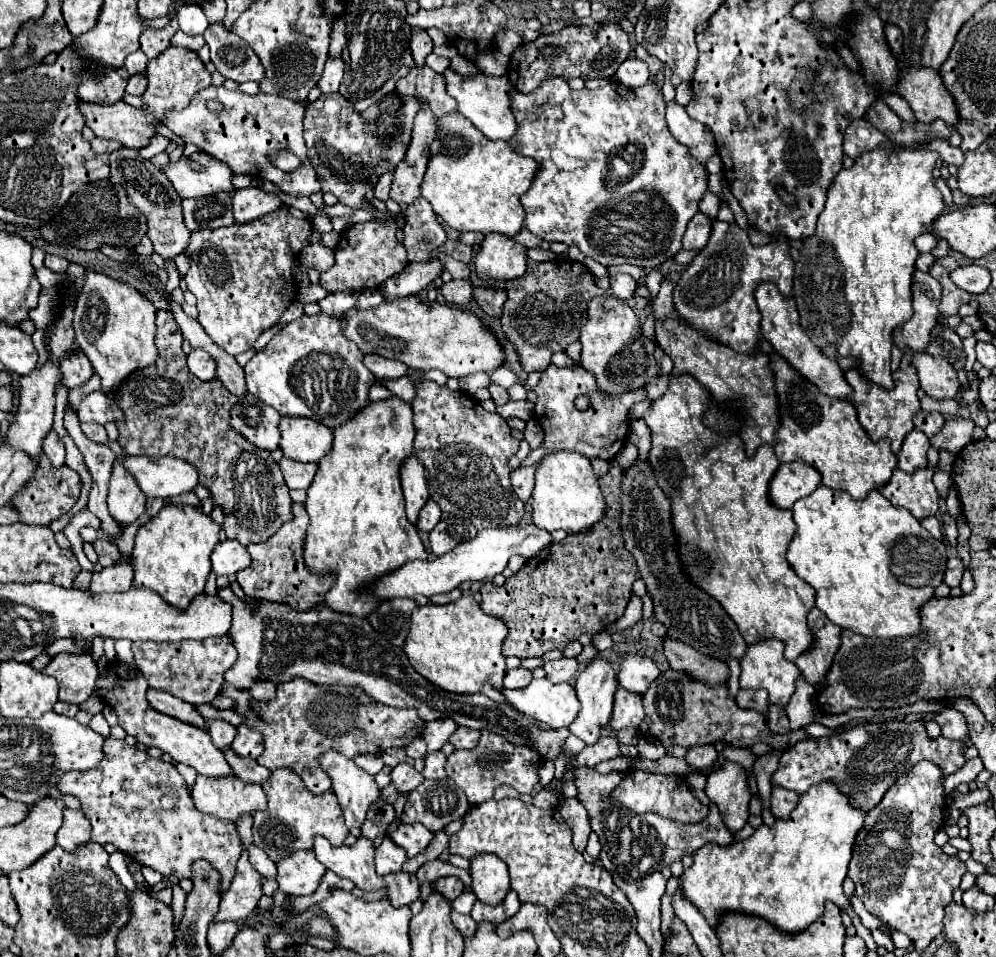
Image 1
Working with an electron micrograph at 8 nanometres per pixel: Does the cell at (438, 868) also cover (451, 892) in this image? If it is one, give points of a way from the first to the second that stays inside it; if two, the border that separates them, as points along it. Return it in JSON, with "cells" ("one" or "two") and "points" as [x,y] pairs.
{"cells":"two","points":[[431,884],[433,882],[433,879],[455,876],[458,877],[465,885]]}

